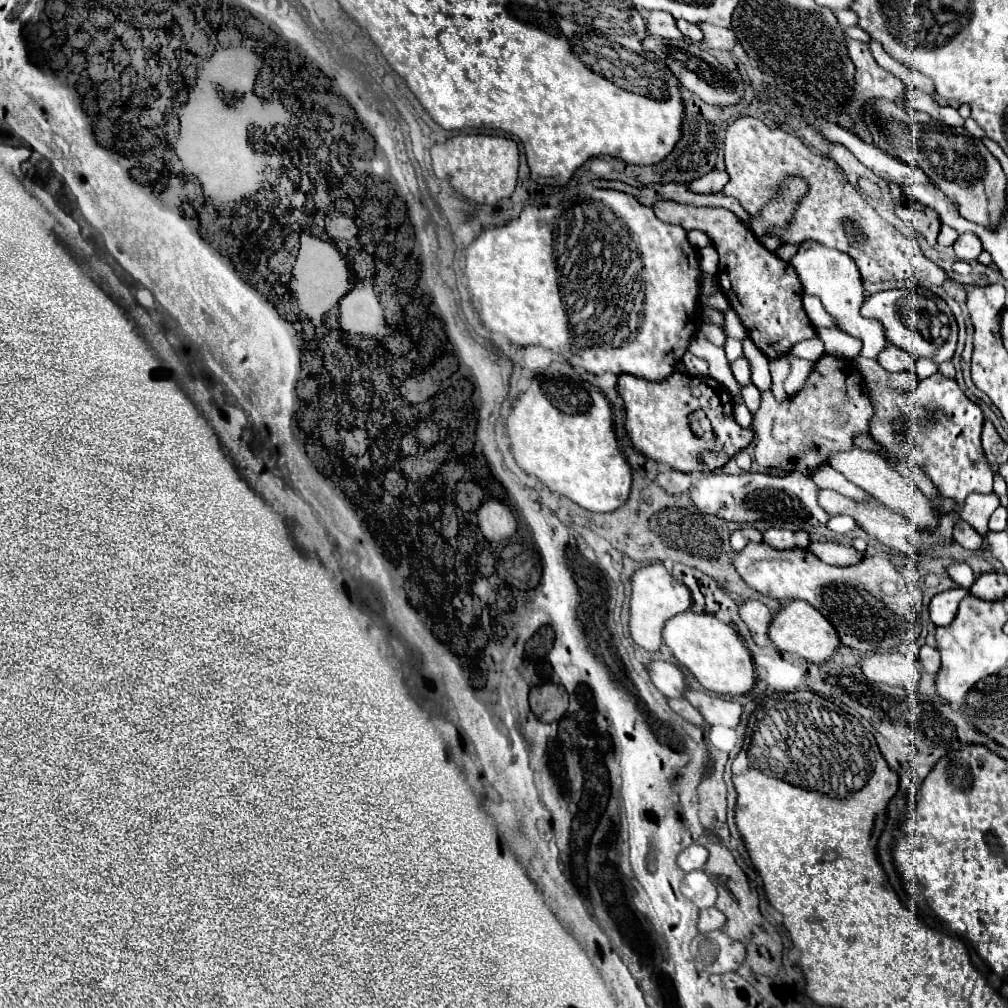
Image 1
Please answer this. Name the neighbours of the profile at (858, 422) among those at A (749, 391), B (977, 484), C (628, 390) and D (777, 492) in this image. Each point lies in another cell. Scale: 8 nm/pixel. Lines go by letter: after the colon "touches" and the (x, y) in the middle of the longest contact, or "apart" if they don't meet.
A: touches (760, 403)
B: touches (873, 406)
C: touches (754, 431)
D: touches (800, 472)

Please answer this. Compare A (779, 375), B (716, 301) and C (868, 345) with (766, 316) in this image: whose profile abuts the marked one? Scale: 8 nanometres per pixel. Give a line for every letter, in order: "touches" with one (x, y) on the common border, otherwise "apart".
A: touches (777, 357)
B: touches (727, 298)
C: touches (797, 276)

